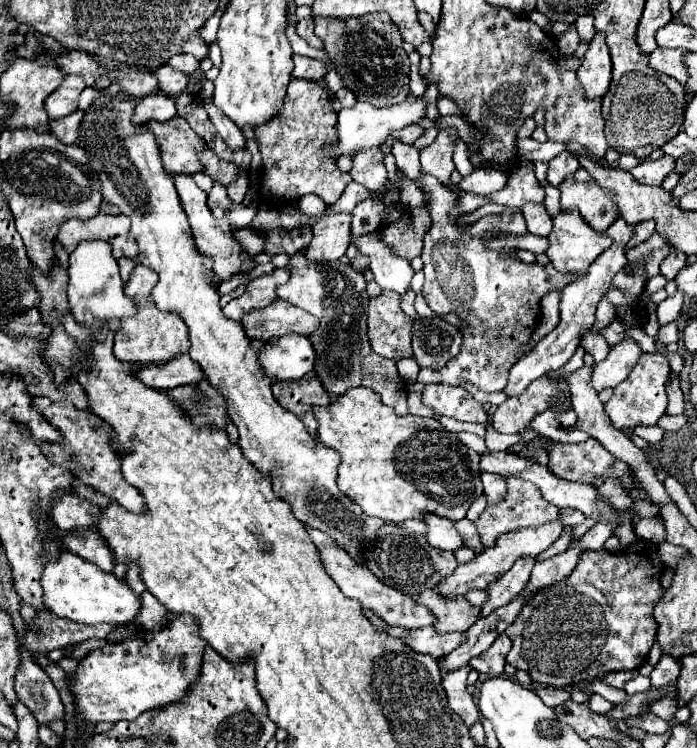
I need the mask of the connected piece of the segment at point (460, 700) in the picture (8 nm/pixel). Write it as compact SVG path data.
M461 667L455 671L447 671L443 675L443 687L447 691L447 699L449 699L449 707L467 723L467 727L471 727L473 723L479 721L479 711L477 705L471 697L471 693L467 691L467 675L469 675L471 667Z

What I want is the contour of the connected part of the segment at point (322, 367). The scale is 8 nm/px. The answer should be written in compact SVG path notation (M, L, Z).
M293 255L291 261L291 279L285 285L277 287L277 297L283 301L289 301L291 305L311 313L313 317L319 319L319 327L315 329L315 333L311 333L311 343L315 349L315 373L321 381L321 385L325 387L327 393L331 395L343 395L347 389L351 387L369 387L373 389L377 395L381 395L383 403L393 407L397 415L407 415L407 393L399 393L403 389L403 379L397 373L395 361L385 359L381 355L377 355L367 339L367 305L369 305L369 295L365 293L365 277L363 273L355 271L351 265L341 265L339 261L329 263L329 265L315 265L307 263L305 255Z

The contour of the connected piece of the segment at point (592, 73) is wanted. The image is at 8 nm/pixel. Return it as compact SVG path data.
M597 31L593 41L589 43L583 63L577 69L577 79L581 81L587 97L591 99L607 93L607 87L611 83L611 57L603 31Z

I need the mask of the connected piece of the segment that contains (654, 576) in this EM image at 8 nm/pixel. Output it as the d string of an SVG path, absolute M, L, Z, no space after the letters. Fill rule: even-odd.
M645 539L635 541L631 547L621 551L585 551L579 555L573 573L551 587L537 591L521 609L515 623L505 631L513 643L507 655L507 663L527 671L533 681L559 689L573 689L581 681L593 681L605 677L611 671L633 671L639 669L649 655L651 645L657 637L657 623L653 607L663 595L661 575L665 571L659 559L657 545Z

